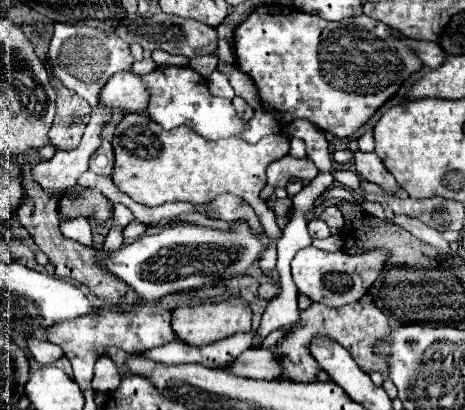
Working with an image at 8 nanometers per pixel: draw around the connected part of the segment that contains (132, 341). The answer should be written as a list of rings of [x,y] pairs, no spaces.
[[[144,305],[140,309],[122,313],[100,309],[100,313],[92,313],[92,317],[80,317],[80,321],[64,321],[64,325],[52,325],[48,333],[52,333],[52,343],[60,345],[70,359],[74,367],[74,381],[82,391],[92,389],[94,365],[98,359],[88,353],[88,345],[108,345],[118,347],[126,353],[144,353],[152,347],[160,347],[176,339],[176,333],[172,329],[172,311],[158,305]]]

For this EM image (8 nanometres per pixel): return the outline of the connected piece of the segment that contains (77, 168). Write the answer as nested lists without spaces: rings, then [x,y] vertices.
[[[98,107],[92,111],[92,119],[86,127],[86,133],[80,145],[72,151],[56,151],[50,161],[40,161],[34,165],[36,181],[50,191],[70,189],[76,185],[76,179],[88,169],[88,157],[98,149],[102,139],[100,125],[112,121],[112,109]]]

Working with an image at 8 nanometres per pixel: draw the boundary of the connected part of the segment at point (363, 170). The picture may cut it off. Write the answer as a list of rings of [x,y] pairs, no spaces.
[[[354,151],[354,163],[356,163],[356,171],[360,177],[364,177],[372,183],[378,183],[390,195],[400,193],[400,187],[396,185],[394,177],[388,173],[388,169],[384,167],[384,163],[380,161],[380,157],[376,153]]]

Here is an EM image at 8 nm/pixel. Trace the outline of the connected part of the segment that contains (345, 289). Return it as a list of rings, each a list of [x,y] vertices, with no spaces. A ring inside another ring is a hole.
[[[316,247],[300,249],[292,259],[292,277],[300,293],[308,295],[312,301],[324,303],[328,307],[340,307],[344,303],[358,301],[366,289],[374,283],[384,263],[388,261],[388,253],[372,251],[364,255],[348,255],[344,251],[322,251]]]

